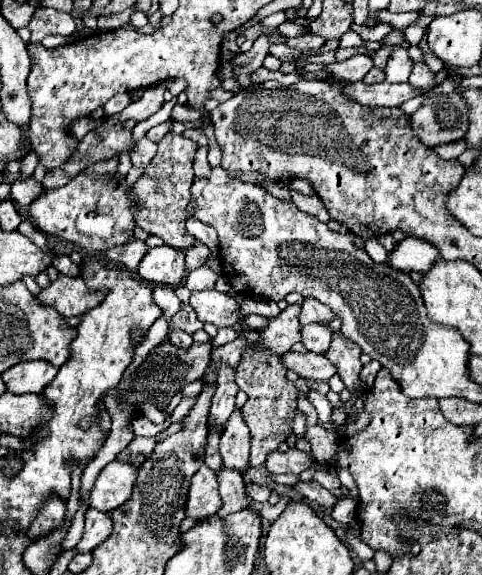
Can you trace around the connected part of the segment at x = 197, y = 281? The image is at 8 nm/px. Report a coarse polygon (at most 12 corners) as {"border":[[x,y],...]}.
{"border":[[208,265],[188,271],[184,287],[214,289],[218,273]]}

